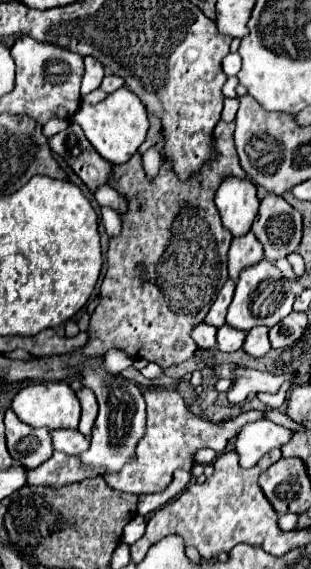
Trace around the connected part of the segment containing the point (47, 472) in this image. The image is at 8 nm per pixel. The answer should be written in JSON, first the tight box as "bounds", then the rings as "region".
{"bounds":[26,451,102,489],"region":[[[54,451],[54,455],[46,463],[26,471],[26,483],[34,487],[44,485],[44,487],[60,489],[64,485],[82,481],[86,477],[96,477],[96,475],[102,475],[100,469],[80,469],[78,457],[70,457],[66,453]]]}

